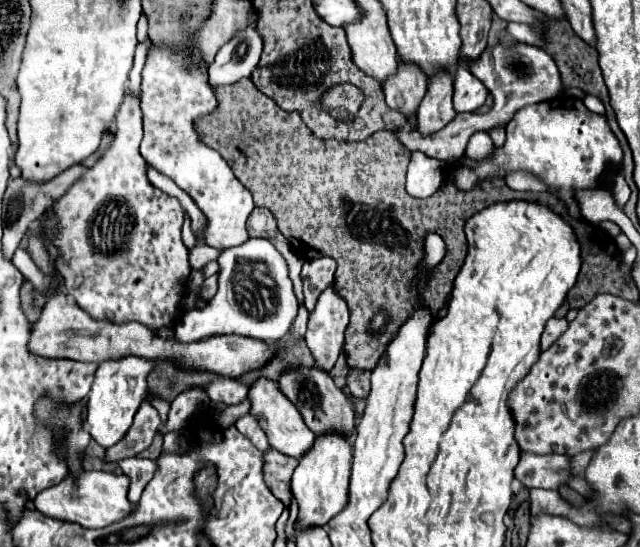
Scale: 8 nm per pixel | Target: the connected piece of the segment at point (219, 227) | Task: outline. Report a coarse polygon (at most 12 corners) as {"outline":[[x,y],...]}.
{"outline":[[150,48],[140,154],[206,216],[202,242],[250,238],[250,192],[194,120],[216,100],[190,56]]}

